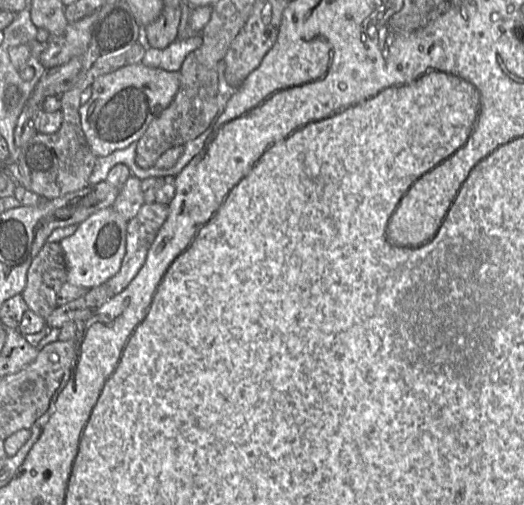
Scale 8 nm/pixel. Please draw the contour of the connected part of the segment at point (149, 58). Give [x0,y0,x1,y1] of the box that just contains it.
[141,34,202,72]

